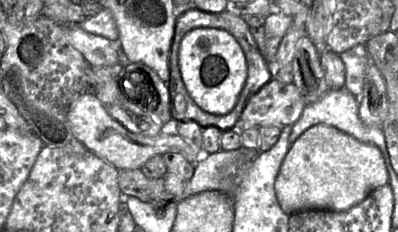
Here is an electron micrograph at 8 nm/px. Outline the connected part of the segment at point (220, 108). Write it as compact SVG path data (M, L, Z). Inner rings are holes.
M217 28L192 29L181 41L178 61L186 91L202 110L225 115L235 107L247 79L248 66L232 34Z

